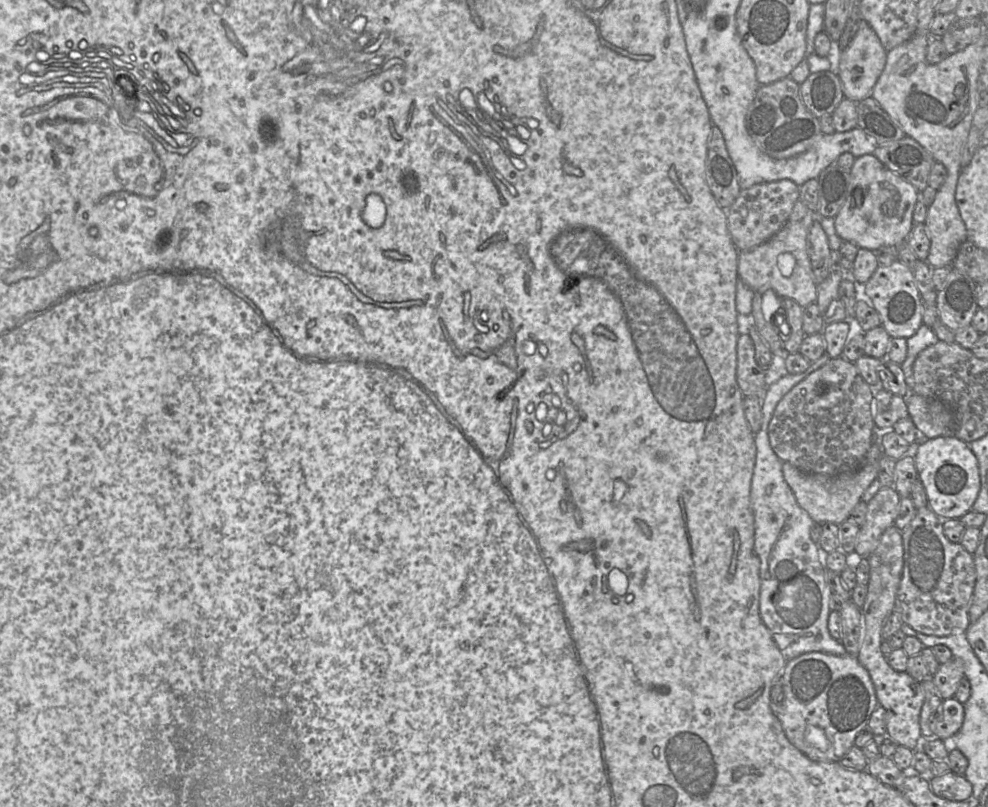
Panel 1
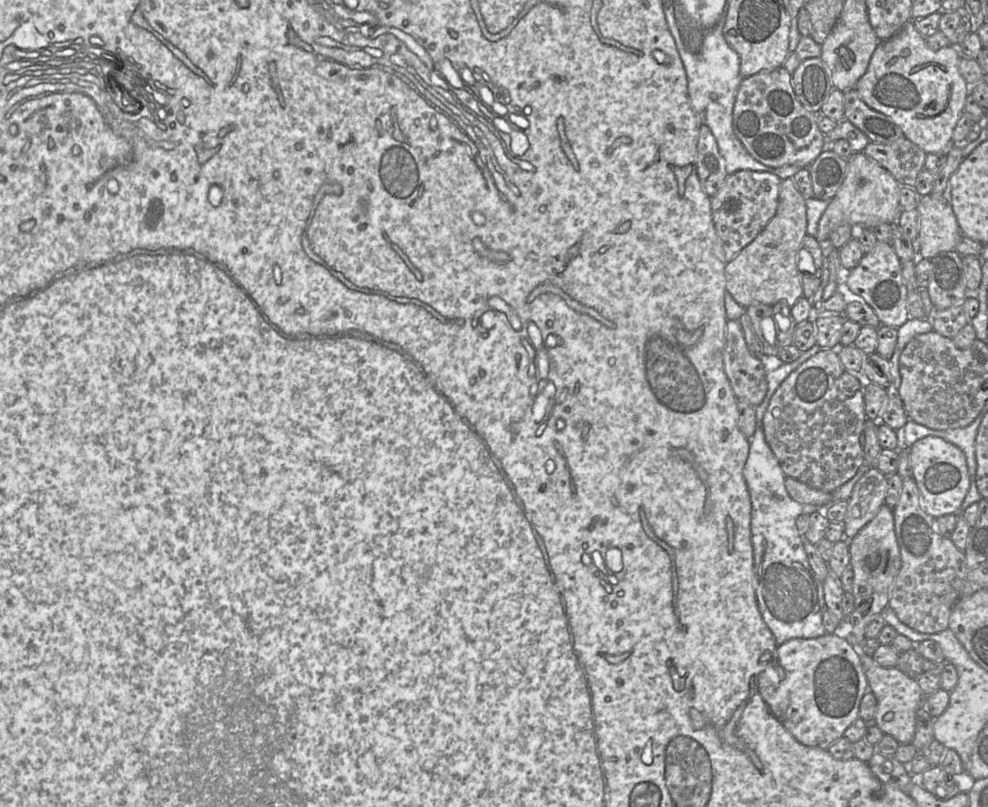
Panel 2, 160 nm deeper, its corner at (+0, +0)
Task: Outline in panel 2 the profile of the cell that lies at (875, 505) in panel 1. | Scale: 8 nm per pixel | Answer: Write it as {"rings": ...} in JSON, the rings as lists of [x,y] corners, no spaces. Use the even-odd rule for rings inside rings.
{"rings":[[[871,467],[855,484],[848,500],[843,522],[844,539],[851,540],[885,504],[887,480],[877,468]]]}

